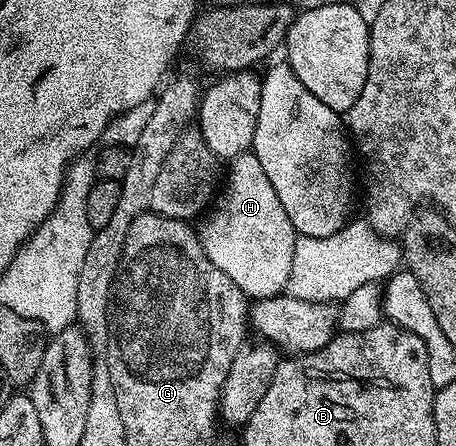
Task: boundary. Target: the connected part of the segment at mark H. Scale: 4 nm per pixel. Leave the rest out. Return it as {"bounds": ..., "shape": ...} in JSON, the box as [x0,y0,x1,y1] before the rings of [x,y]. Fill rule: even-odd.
{"bounds":[199,150,299,300],"shape":[[[252,150],[228,160],[227,167],[229,172],[223,175],[225,188],[220,188],[211,207],[213,216],[199,227],[205,259],[250,300],[280,295],[289,286],[291,257],[299,236]]]}

